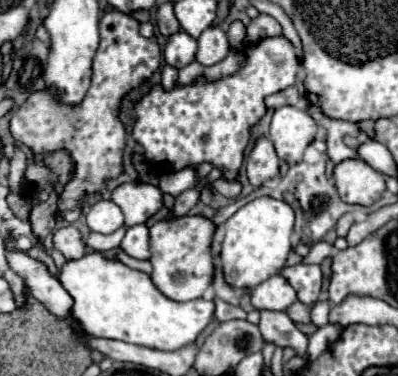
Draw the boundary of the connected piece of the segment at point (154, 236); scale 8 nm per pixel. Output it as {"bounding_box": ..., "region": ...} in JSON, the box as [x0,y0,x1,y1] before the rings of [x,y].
{"bounding_box":[151,217,215,301],"region":[[[181,217],[181,219],[163,219],[155,223],[151,229],[151,279],[155,287],[173,301],[193,301],[199,299],[205,287],[213,277],[213,255],[211,241],[215,233],[215,225],[203,217]]]}

